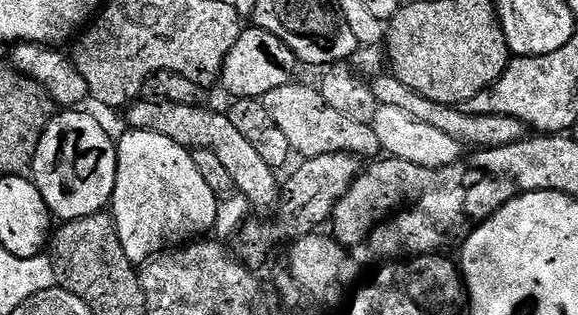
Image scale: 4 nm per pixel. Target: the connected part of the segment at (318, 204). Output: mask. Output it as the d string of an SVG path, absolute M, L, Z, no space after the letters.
M352 153L316 155L305 158L301 164L287 181L285 178L281 186L280 204L273 214L275 217L271 221L247 220L233 238L233 252L251 271L258 271L269 259L274 245L281 241L293 243L300 237L307 237L310 233L321 230L322 224L331 220L336 203L349 191L364 169L363 162Z

